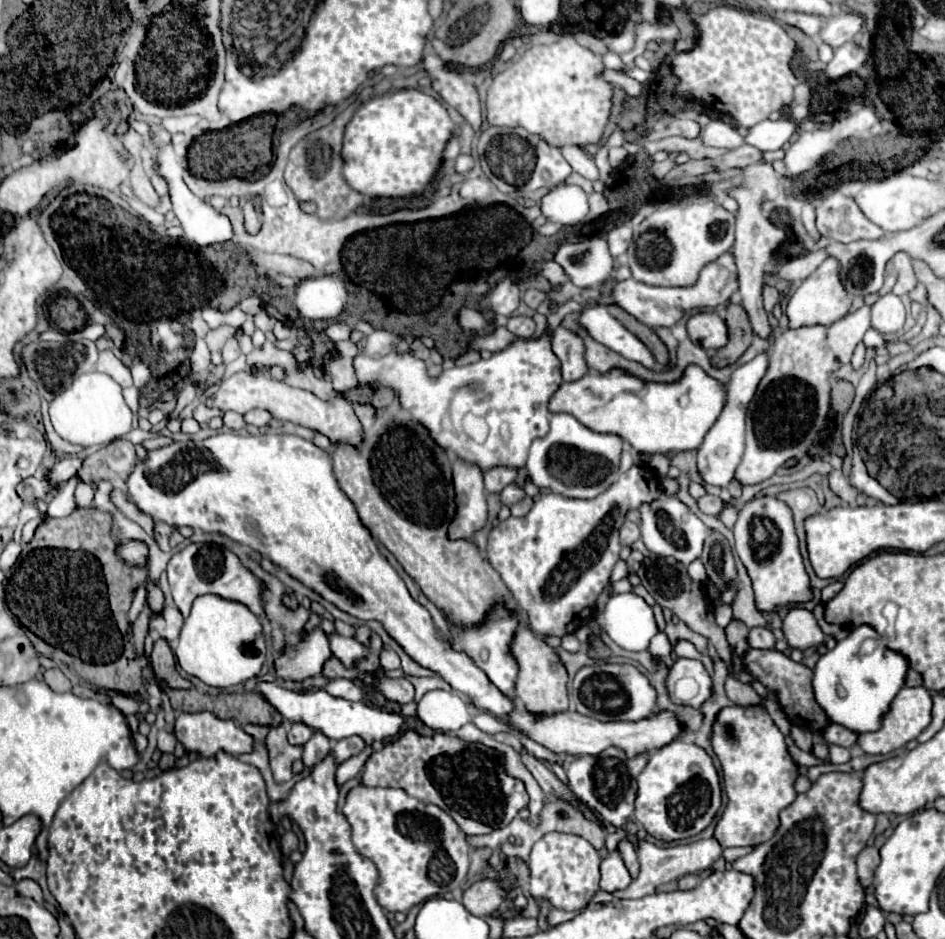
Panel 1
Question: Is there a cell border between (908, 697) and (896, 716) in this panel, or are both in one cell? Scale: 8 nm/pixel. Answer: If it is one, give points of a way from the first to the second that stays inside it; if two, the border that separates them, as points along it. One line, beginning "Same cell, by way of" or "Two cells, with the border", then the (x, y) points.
Same cell, by way of (902, 707)

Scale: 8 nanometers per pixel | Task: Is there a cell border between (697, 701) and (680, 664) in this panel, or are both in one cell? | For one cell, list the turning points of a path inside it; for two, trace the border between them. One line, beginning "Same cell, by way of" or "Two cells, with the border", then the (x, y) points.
Same cell, by way of (700, 698), (703, 681)

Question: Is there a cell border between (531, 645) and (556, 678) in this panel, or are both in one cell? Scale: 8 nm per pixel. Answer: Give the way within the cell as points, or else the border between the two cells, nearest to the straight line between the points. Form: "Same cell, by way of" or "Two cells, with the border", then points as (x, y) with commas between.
Same cell, by way of (542, 665)

